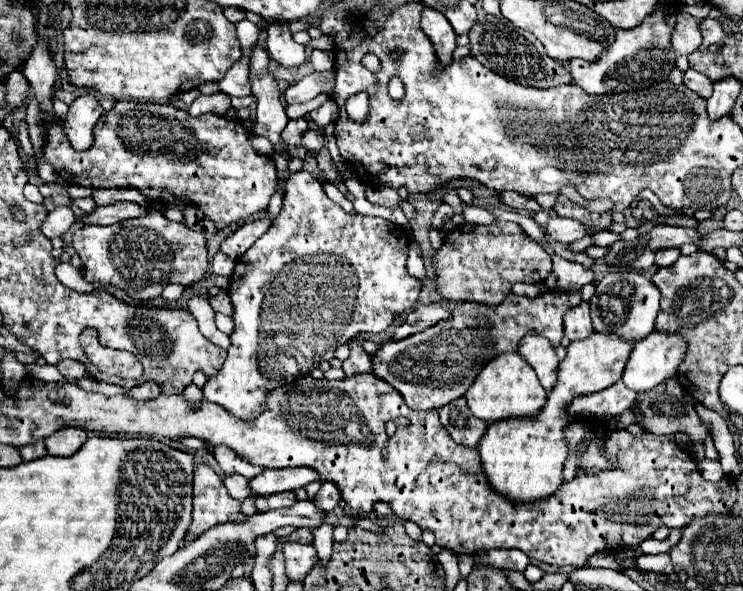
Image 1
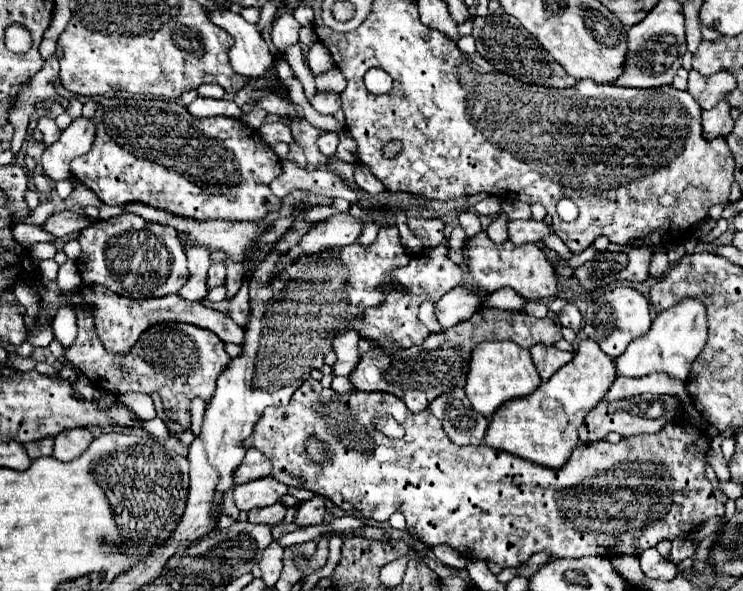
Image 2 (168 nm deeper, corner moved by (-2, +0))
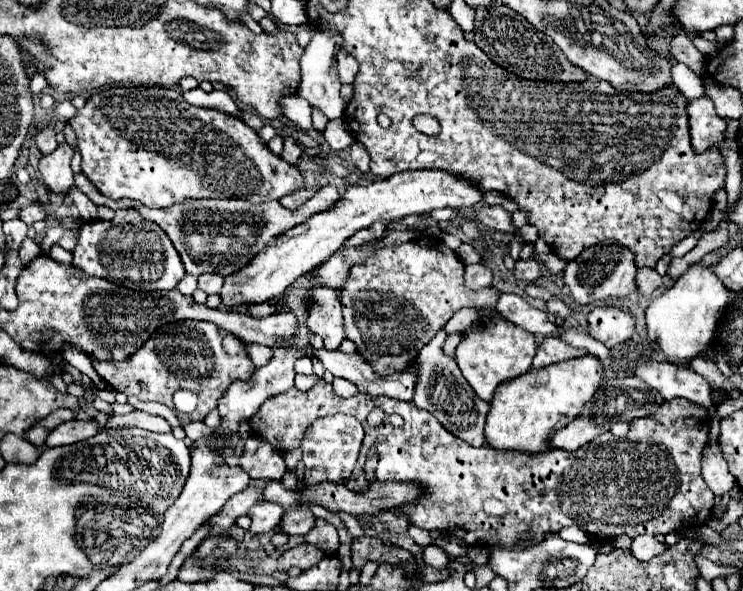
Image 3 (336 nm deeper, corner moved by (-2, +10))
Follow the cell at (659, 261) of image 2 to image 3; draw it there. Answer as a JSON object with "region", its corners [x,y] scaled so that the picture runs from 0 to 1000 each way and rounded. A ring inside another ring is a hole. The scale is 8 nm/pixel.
{"region":[[[860,457],[855,477],[863,501],[873,501],[879,491],[884,491],[892,481],[890,467],[882,457]]]}

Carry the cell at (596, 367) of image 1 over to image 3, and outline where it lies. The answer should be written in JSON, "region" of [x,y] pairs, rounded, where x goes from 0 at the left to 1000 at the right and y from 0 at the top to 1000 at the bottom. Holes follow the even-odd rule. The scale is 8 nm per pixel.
{"region":[[[790,599],[785,606],[742,616],[736,623],[715,623],[709,633],[704,633],[704,640],[680,646],[672,653],[672,660],[666,660],[666,673],[661,677],[661,694],[653,717],[655,751],[666,761],[693,761],[707,768],[734,765],[736,741],[782,701],[785,687],[806,657],[809,640],[812,623],[806,609]]]}

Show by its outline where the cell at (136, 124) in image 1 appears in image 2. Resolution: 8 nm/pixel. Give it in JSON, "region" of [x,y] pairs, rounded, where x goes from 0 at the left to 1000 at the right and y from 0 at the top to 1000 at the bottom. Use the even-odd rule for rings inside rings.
{"region":[[[136,166],[136,176],[131,183],[131,250],[122,250],[122,257],[112,261],[109,277],[96,277],[96,294],[114,311],[117,318],[122,318],[136,342],[141,345],[176,345],[176,342],[192,342],[192,345],[203,345],[206,352],[214,355],[225,355],[236,365],[249,365],[249,369],[260,369],[260,372],[311,372],[311,376],[324,376],[324,372],[354,372],[359,362],[367,362],[370,355],[376,355],[378,338],[373,332],[365,328],[365,305],[373,301],[378,294],[378,271],[373,267],[373,261],[367,257],[365,247],[359,247],[351,234],[351,227],[346,220],[341,220],[338,213],[327,210],[319,200],[308,200],[308,196],[284,196],[284,200],[262,200],[252,190],[249,179],[238,176],[238,173],[219,173],[219,169],[163,169],[163,166]]]}

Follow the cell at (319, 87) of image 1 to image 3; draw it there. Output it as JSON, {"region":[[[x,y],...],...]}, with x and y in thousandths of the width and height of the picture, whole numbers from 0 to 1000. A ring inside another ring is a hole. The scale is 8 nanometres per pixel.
{"region":[[[462,85],[462,91],[456,91],[454,98],[456,105],[456,132],[459,132],[459,142],[475,142],[478,139],[478,129],[483,122],[483,105]]]}

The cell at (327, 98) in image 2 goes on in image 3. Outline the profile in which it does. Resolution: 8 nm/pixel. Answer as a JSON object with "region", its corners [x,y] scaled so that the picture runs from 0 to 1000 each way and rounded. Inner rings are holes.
{"region":[[[427,51],[410,81],[402,108],[405,108],[405,146],[402,162],[408,162],[419,179],[435,186],[440,200],[459,200],[464,190],[464,173],[456,162],[456,129],[454,129],[454,88],[459,81],[459,61],[445,51]]]}

